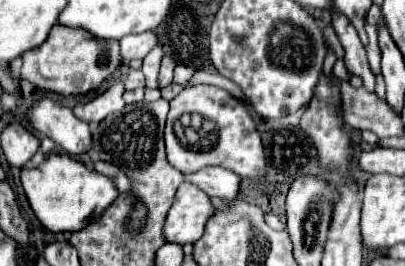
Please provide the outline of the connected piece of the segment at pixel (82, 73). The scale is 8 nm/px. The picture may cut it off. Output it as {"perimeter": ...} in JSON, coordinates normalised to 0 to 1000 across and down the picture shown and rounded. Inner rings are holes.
{"perimeter":[[[133,94],[119,147],[54,214],[49,297],[79,312],[99,342],[138,357],[202,357],[237,335],[257,297],[267,297],[296,244],[296,169],[272,147],[237,147],[207,109],[173,109]]]}

